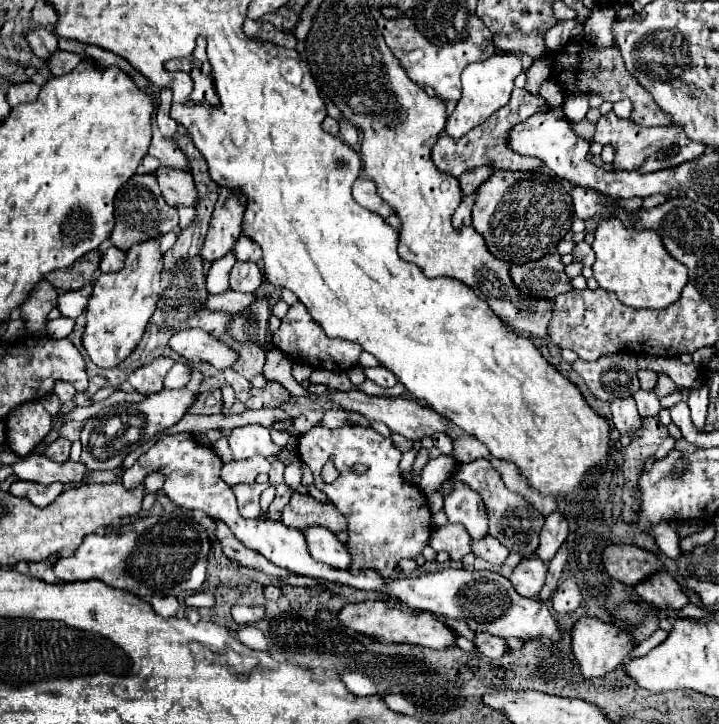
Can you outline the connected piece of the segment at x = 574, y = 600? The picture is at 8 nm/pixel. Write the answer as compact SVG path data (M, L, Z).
M565 580L553 594L553 608L561 614L577 610L581 604L581 590L575 580Z

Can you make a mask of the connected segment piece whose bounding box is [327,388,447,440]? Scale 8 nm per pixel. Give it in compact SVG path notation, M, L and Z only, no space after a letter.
M357 388L351 390L351 392L337 392L337 390L333 390L333 392L327 394L327 398L329 398L333 404L337 404L339 408L347 410L347 412L359 412L361 416L365 416L365 418L371 420L371 422L377 420L377 422L387 424L387 428L389 428L391 432L403 434L403 436L407 436L407 438L411 438L411 440L419 440L419 438L423 438L423 436L433 436L435 432L445 432L445 428L447 428L447 422L445 422L443 416L435 414L435 410L431 410L429 406L421 406L421 404L409 400L409 398L401 398L401 396L399 396L399 398L369 396L369 394L365 394L365 392L357 390Z

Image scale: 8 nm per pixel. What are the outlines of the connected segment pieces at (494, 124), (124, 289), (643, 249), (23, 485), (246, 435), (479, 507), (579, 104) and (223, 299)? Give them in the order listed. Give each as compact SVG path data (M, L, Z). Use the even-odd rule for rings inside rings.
M515 88L513 94L511 94L509 104L505 104L501 110L497 110L495 114L491 114L491 118L487 118L483 124L479 124L477 128L473 128L463 138L455 140L455 138L443 134L435 142L435 146L431 150L431 158L433 158L433 162L435 162L435 166L439 170L443 170L447 174L453 174L453 176L461 176L465 170L471 170L471 168L477 168L477 166L483 166L483 164L485 166L493 166L497 170L535 170L535 168L541 168L543 162L537 162L537 158L519 156L513 150L509 150L509 146L507 146L507 134L509 134L509 128L515 126L515 122L521 122L523 118L529 118L531 114L543 112L547 108L549 106L543 102L541 96L533 96L527 90Z
M147 240L133 246L127 252L127 262L123 272L99 276L85 310L87 326L83 332L83 346L93 364L101 368L115 368L135 352L149 324L149 318L155 312L155 304L161 296L159 288L161 268L163 268L163 256L159 252L159 242Z
M611 216L611 218L603 218L595 230L595 242L591 244L591 248L595 250L595 264L593 264L593 278L599 282L599 286L607 292L617 294L617 298L631 308L667 308L669 304L675 304L681 296L683 286L687 284L687 266L677 262L675 258L671 258L671 254L667 254L667 250L661 244L659 234L655 234L653 230L627 230L619 218Z
M13 482L9 492L19 498L29 498L35 506L47 506L51 504L63 490L63 484L37 484L37 482Z
M247 424L247 426L231 430L229 448L231 448L233 460L251 458L255 454L261 454L263 458L273 458L273 456L279 456L283 450L297 454L297 436L291 436L289 444L285 444L285 448L283 448L283 446L277 446L271 442L269 430L265 426Z
M459 486L445 498L445 514L449 522L459 522L465 526L473 540L481 540L489 534L487 514L483 500L469 486Z
M573 98L571 102L563 102L563 112L567 114L567 118L569 118L573 124L581 122L581 120L585 118L587 110L589 110L587 98Z
M225 290L221 294L209 294L207 296L207 310L211 312L239 312L243 310L247 304L251 304L255 300L253 294L243 294L243 292L235 292L235 290Z

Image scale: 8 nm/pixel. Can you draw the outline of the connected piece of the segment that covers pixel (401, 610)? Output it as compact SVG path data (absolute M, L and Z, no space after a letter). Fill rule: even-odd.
M367 600L367 602L359 602L359 604L347 604L341 608L337 620L341 626L351 628L353 632L359 632L363 636L371 636L379 642L417 644L417 646L431 648L431 650L445 650L455 640L455 634L445 624L435 620L435 616L431 612L411 610L411 608L403 606L401 602L381 602L381 600L371 602L371 600Z

